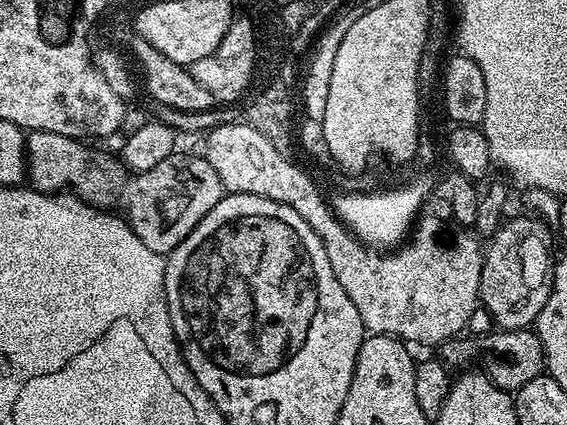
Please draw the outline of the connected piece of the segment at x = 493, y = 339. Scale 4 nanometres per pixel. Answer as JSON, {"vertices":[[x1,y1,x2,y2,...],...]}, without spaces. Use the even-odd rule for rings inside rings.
{"vertices":[[493,329,493,331,491,331,491,333,488,335,479,336,479,338,475,340,476,344,474,344,473,347,471,343,471,341,473,342,473,340,471,338,468,338,469,340,464,338,465,337,457,337,455,339,449,339,448,342,446,343,439,344,439,347,438,347,438,351,440,351,438,352,439,358,443,360,443,362,447,364,449,368,455,369,455,367,460,367,460,366,461,366,460,368,463,368,465,365,468,365,468,364,463,365,463,363,468,363,471,361,472,351,473,351,474,354,480,355,481,365,479,364,479,366,482,368,483,374,488,376,488,379,491,383,493,383,494,385,498,385,500,388,502,388,503,391,507,391,509,393,515,393,520,391,522,389,522,385,527,385,528,382,534,381,534,377,538,377,539,375,545,374,546,364,544,361,544,350,542,349,542,341,537,337,535,330,525,329,522,331,505,331,503,329,500,329,500,330]]}

